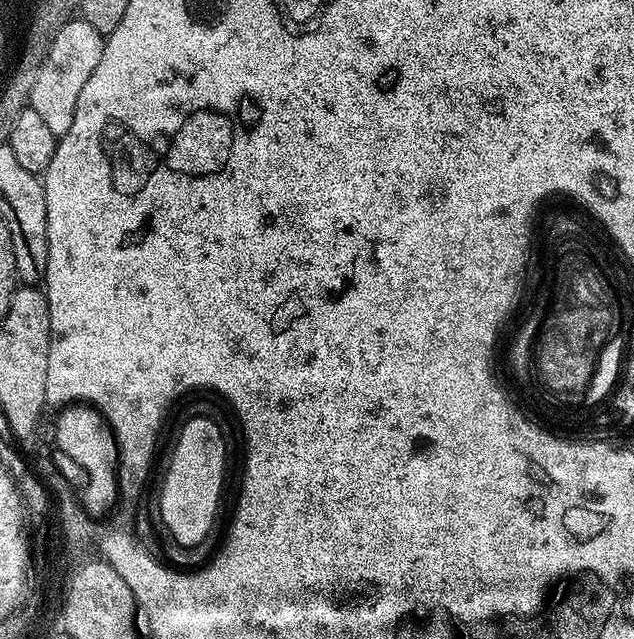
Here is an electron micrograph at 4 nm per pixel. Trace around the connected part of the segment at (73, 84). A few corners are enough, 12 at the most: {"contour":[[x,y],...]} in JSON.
{"contour":[[67,21],[28,104],[56,138],[102,59],[105,34]]}

